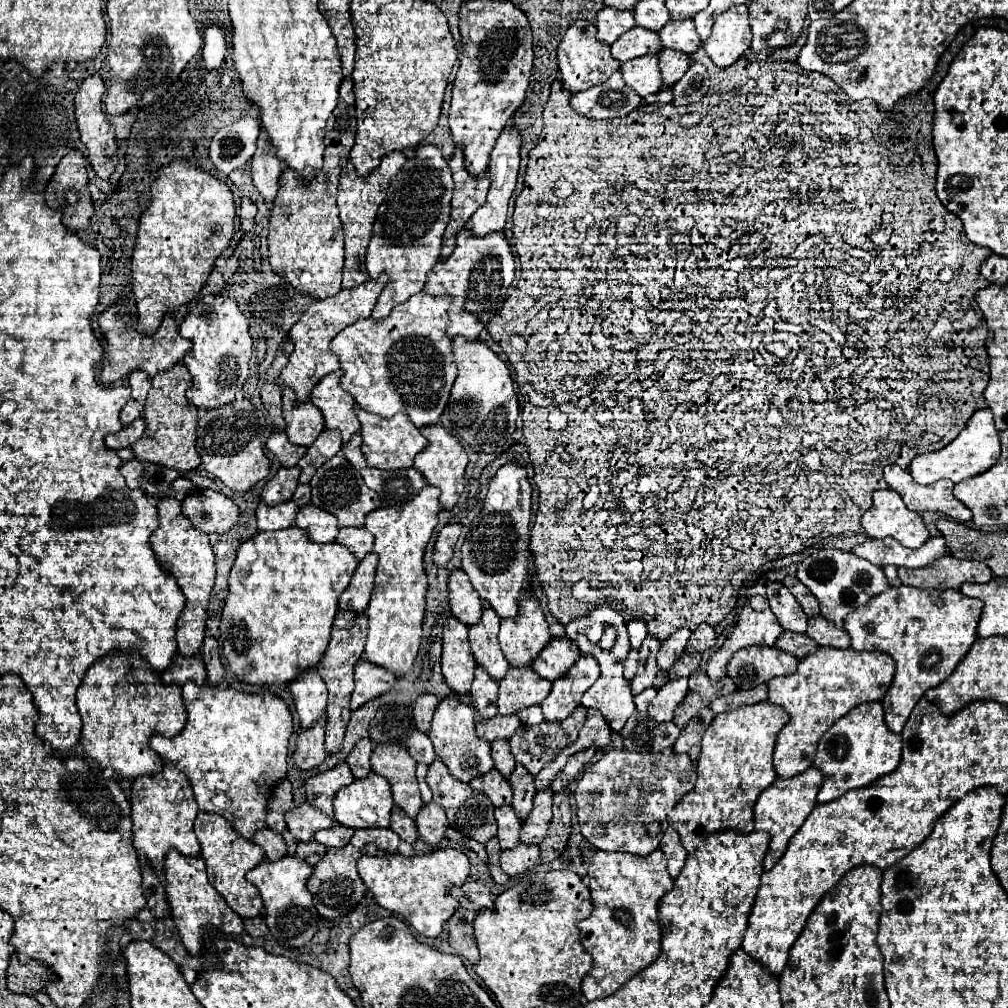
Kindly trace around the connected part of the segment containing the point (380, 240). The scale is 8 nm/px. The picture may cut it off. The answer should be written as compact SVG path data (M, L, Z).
M418 145L406 153L406 163L394 175L388 193L378 207L374 233L366 251L366 269L370 277L388 273L388 283L382 289L372 319L388 317L390 311L420 293L426 283L428 271L440 259L442 235L450 219L450 199L454 191L452 171L442 151L436 145Z

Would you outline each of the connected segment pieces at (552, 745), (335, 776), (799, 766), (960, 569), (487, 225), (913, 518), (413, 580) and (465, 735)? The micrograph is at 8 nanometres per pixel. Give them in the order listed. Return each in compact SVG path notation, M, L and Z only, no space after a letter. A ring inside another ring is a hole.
M578 705L576 711L564 721L542 721L538 725L520 725L516 729L516 733L510 737L510 747L512 747L514 759L520 765L528 767L528 771L532 775L536 775L548 761L552 761L552 757L556 757L556 753L560 753L560 749L564 749L566 745L576 741L584 721L586 721L586 707Z
M340 763L328 771L308 777L306 779L306 797L312 805L318 805L320 811L334 817L334 813L332 813L334 795L340 787L346 787L352 781L354 781L354 777L352 777L350 767L346 763Z
M820 647L816 653L800 659L796 673L768 681L768 693L766 685L748 691L738 689L726 697L716 697L708 707L714 713L724 713L766 699L774 705L784 707L790 715L790 723L778 735L774 751L774 767L778 777L794 777L812 767L818 741L832 727L832 723L836 723L850 709L862 703L882 701L894 679L894 671L896 671L894 659L880 651L860 653L854 649L842 651L836 647Z
M944 555L936 559L928 567L906 569L898 567L898 577L904 585L918 589L960 589L962 583L988 583L992 579L992 571L982 561L974 559L956 559L952 555Z
M506 127L494 149L490 155L490 165L488 165L488 175L490 175L490 189L488 189L488 197L486 203L472 215L472 233L474 235L488 235L492 231L502 231L506 225L506 217L508 217L508 201L516 189L516 179L518 179L518 169L520 169L520 145L522 145L522 137L518 133L516 127Z
M874 491L874 505L862 515L860 523L868 537L894 537L906 547L920 547L928 539L928 529L918 513L906 509L902 497L892 491Z
M426 485L412 501L392 507L378 507L366 515L366 529L374 535L374 551L378 553L376 581L366 615L370 619L366 657L374 665L392 669L396 675L404 675L412 669L412 663L420 649L424 597L426 597L426 571L422 565L424 549L438 525L440 489Z
M448 695L436 707L432 727L428 733L436 749L436 755L446 763L450 773L464 783L468 783L472 777L478 777L480 773L486 773L488 769L494 767L494 761L490 757L490 743L476 735L474 717L476 717L476 711L470 705L462 703L456 695Z

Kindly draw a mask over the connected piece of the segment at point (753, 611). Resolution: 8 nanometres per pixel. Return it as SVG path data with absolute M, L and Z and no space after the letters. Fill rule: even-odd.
M754 585L750 589L746 589L748 593L742 595L744 597L744 605L740 609L740 615L738 615L738 623L734 627L734 631L730 633L730 637L724 641L724 645L710 657L708 665L706 665L706 673L708 677L712 677L714 681L724 677L726 675L726 665L730 661L730 657L742 649L742 647L748 647L748 645L774 645L774 641L780 637L780 633L784 631L780 627L780 623L776 621L776 617L772 617L772 611L770 611L770 605L768 605L768 599L766 599L766 589L764 585Z

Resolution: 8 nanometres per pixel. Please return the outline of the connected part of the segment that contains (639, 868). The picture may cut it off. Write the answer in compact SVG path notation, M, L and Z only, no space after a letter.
M660 849L646 857L596 851L588 867L588 877L594 909L588 919L578 923L578 929L582 947L594 959L590 973L582 979L582 993L592 1001L618 991L636 971L642 971L660 955L658 903L672 889L674 881L666 871L666 857Z

